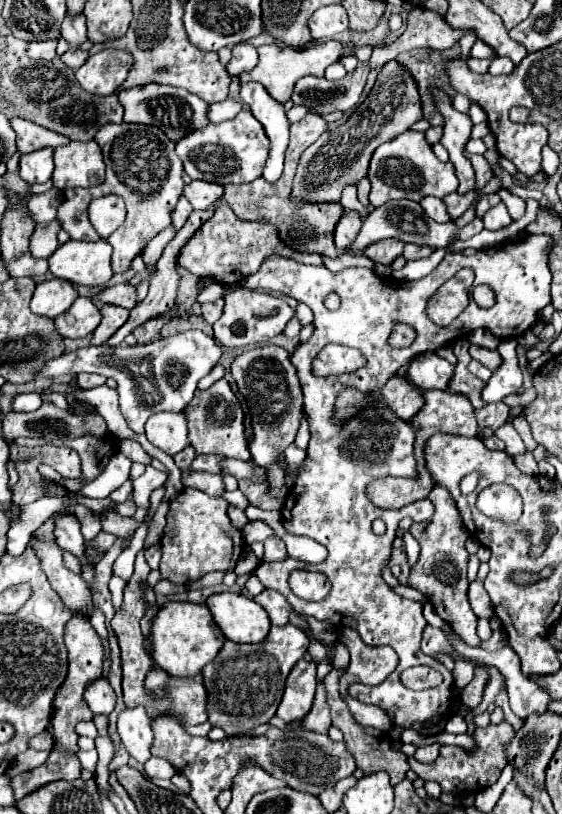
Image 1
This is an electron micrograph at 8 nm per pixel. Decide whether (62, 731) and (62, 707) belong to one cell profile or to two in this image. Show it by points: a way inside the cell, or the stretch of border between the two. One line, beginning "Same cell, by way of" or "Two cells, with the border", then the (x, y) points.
Same cell, by way of (61, 719)

